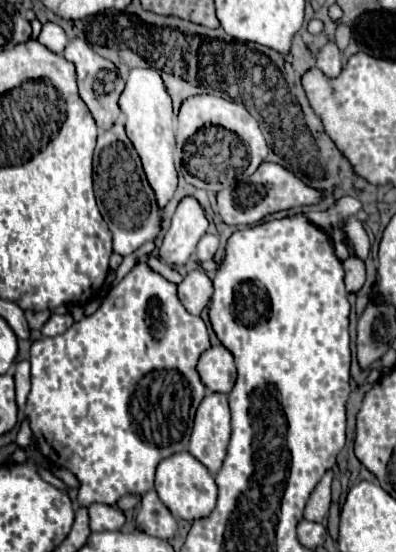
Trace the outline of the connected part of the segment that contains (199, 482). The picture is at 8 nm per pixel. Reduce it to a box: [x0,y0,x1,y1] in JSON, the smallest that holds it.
[155,451,217,521]

